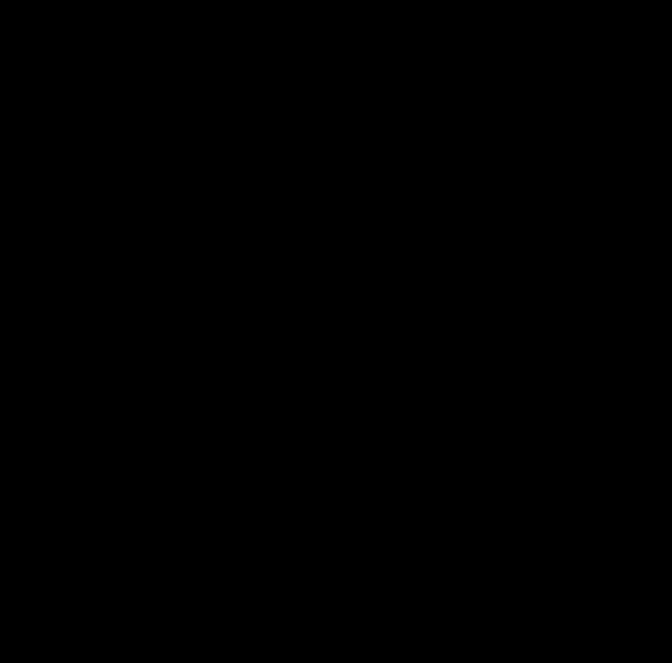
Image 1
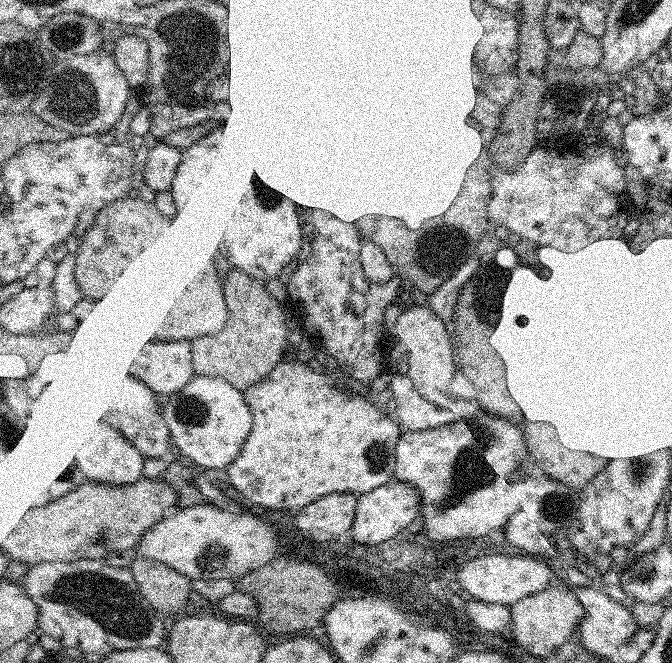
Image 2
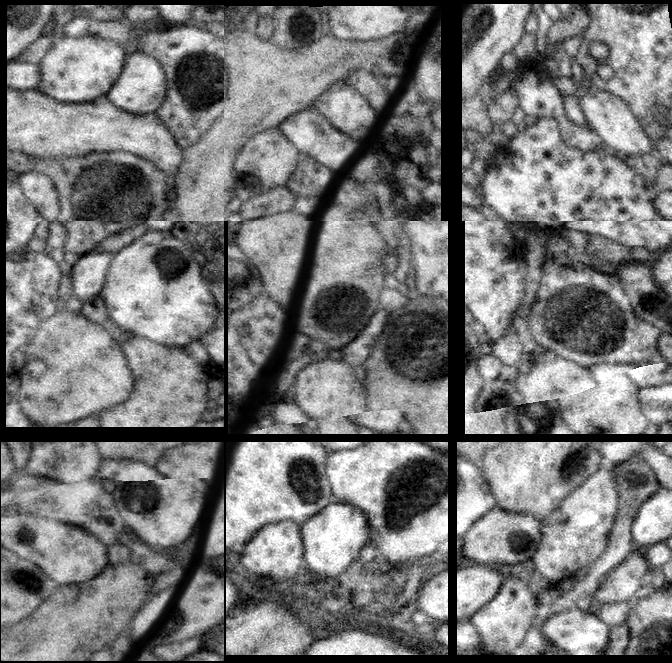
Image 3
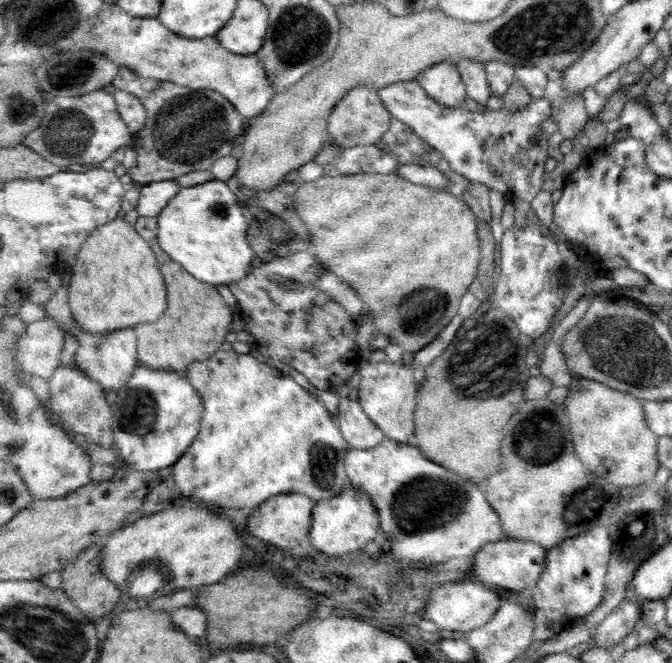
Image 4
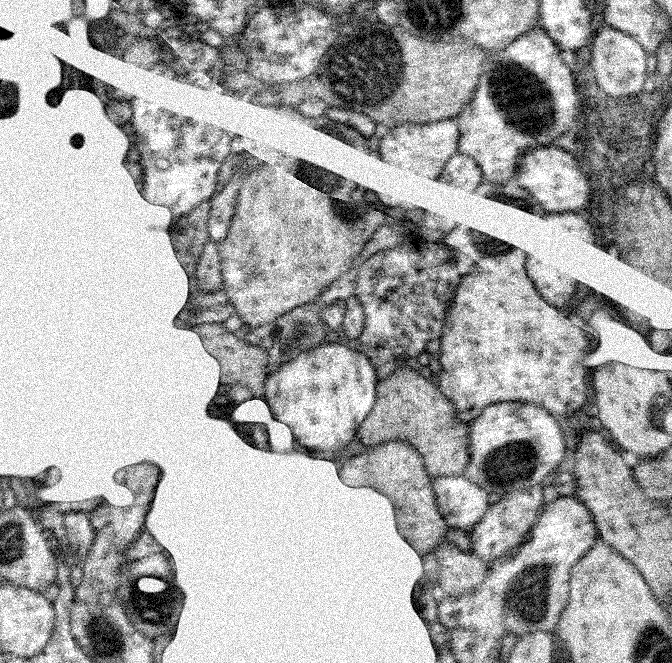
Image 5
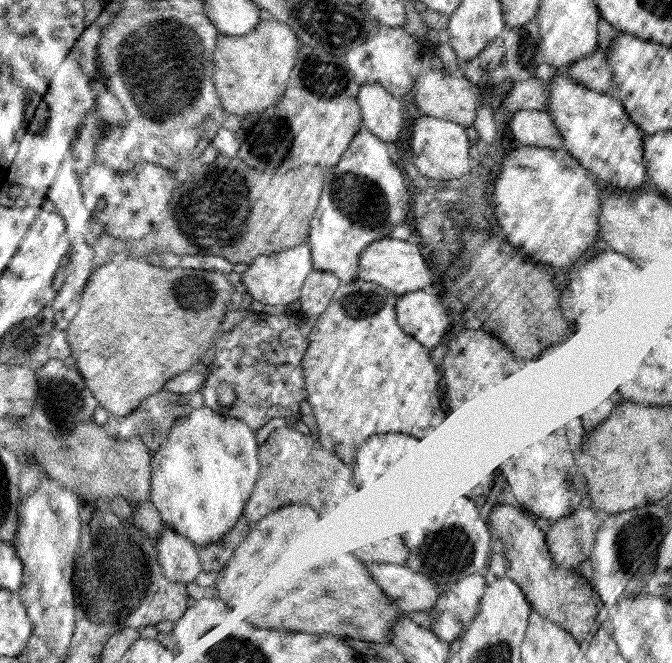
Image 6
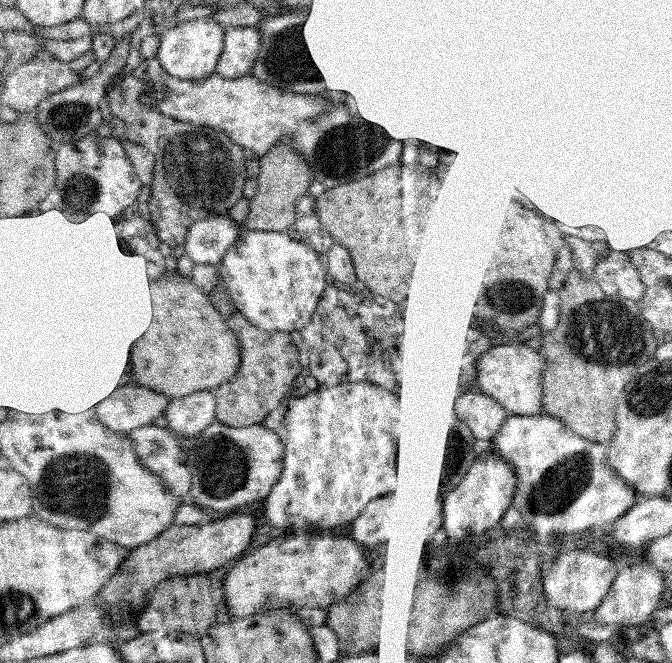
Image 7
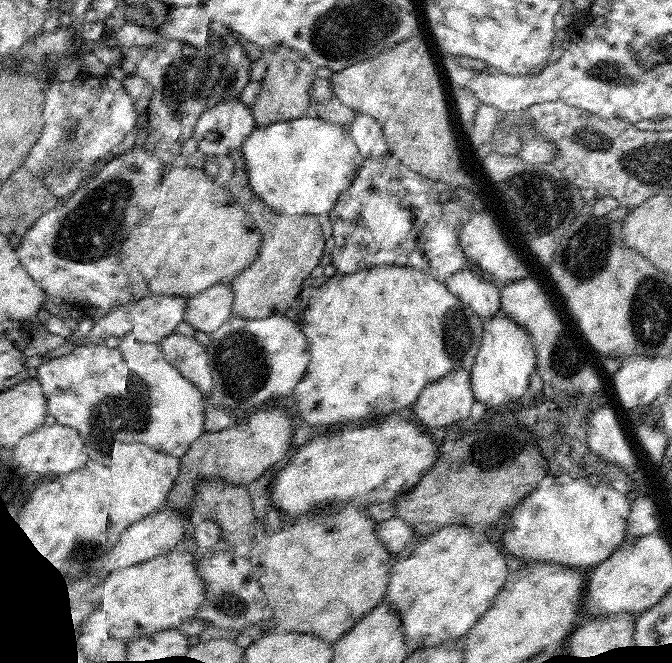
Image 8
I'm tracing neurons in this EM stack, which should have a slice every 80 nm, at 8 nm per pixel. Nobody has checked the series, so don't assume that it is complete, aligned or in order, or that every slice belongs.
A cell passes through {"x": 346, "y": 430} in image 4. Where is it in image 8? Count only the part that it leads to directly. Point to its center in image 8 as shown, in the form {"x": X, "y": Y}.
{"x": 472, "y": 289}

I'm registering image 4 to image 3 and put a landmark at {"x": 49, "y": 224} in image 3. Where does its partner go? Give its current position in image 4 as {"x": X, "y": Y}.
{"x": 123, "y": 153}

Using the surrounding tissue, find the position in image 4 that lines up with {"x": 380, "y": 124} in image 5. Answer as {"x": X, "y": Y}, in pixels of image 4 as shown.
{"x": 429, "y": 366}

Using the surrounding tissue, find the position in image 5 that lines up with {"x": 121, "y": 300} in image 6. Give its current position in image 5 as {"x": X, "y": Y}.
{"x": 278, "y": 199}

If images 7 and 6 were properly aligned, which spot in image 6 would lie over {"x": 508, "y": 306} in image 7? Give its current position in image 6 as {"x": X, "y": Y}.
{"x": 201, "y": 293}

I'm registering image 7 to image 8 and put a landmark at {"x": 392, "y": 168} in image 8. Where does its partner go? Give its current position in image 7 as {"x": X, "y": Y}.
{"x": 361, "y": 289}

